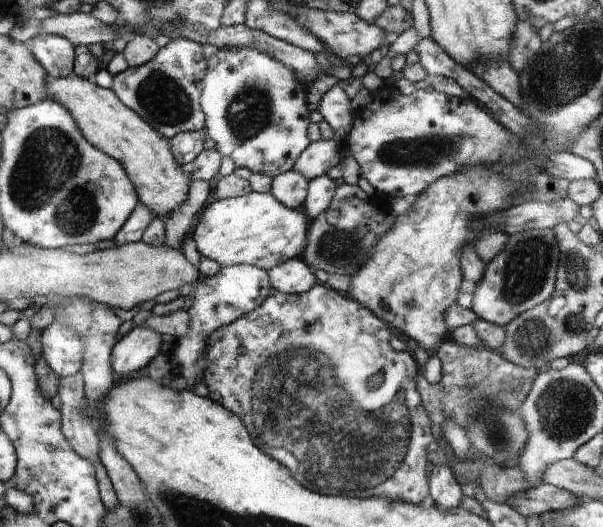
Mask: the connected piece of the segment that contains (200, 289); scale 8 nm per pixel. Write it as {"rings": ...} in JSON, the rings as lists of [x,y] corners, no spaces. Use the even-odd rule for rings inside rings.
{"rings":[[[249,264],[222,266],[220,272],[211,277],[200,274],[190,295],[192,304],[188,309],[189,333],[177,339],[178,343],[174,350],[177,361],[181,365],[179,374],[187,380],[187,390],[193,390],[203,378],[204,371],[209,365],[207,359],[209,343],[214,339],[215,331],[257,309],[259,305],[267,301],[272,288],[268,271]]]}

